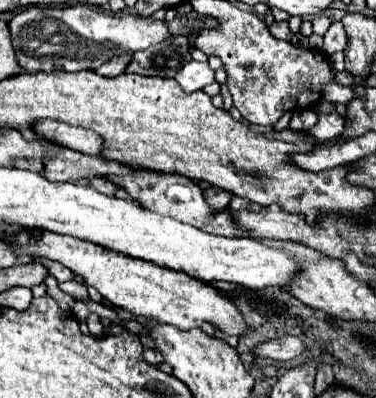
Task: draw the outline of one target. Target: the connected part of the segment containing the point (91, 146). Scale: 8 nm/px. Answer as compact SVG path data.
M42 121L42 123L36 123L36 131L54 143L60 143L62 147L82 151L88 155L100 155L100 149L102 149L102 143L100 143L102 137L90 129L72 127L58 121Z

